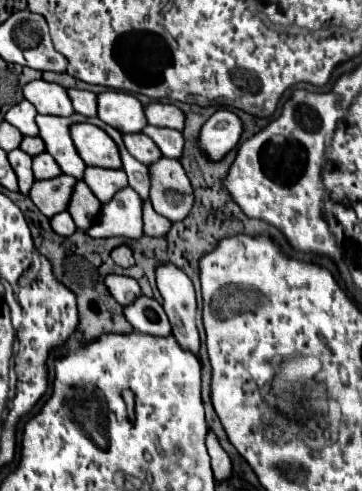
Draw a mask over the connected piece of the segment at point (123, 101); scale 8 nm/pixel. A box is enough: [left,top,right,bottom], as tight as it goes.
[97,90,147,134]

